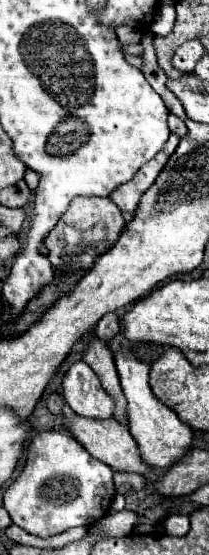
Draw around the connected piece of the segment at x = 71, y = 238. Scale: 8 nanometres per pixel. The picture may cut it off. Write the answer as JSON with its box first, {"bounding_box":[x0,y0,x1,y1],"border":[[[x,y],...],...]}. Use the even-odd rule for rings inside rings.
{"bounding_box":[45,196,125,274],"border":[[[97,196],[73,198],[65,214],[59,218],[57,226],[45,238],[45,246],[49,250],[47,258],[53,264],[55,272],[59,274],[77,274],[79,270],[87,272],[93,266],[95,258],[117,242],[125,226],[125,218],[121,216],[121,210],[117,210],[117,206],[109,200],[111,198],[97,198]]]}

